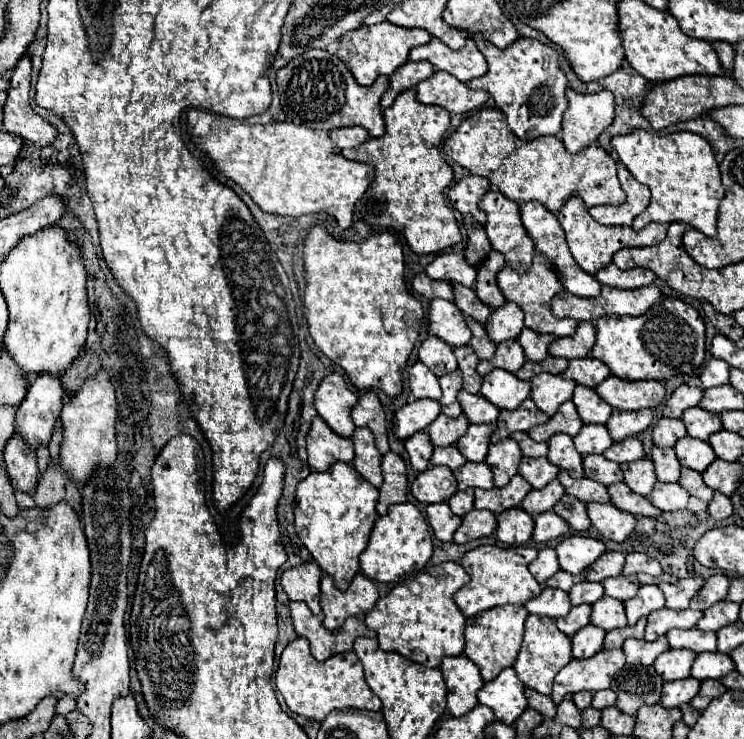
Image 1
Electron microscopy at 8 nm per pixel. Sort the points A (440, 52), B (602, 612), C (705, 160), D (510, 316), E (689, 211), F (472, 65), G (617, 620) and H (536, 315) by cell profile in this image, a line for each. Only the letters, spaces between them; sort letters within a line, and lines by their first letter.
A F
B G
C E
D
H

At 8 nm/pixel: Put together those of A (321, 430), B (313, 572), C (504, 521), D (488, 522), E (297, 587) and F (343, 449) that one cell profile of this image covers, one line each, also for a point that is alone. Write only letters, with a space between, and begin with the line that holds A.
A F
B E
C
D

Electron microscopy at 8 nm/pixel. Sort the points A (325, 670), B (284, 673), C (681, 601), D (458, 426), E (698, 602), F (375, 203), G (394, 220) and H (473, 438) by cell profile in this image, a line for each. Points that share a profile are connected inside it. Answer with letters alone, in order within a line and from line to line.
A B
C
D
E
F G
H

